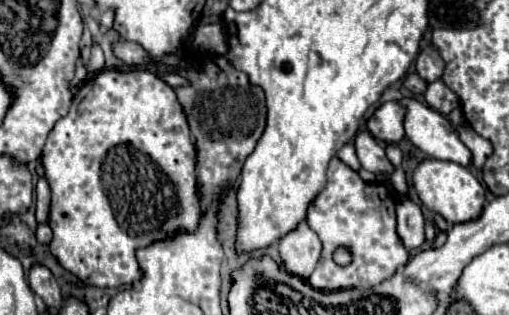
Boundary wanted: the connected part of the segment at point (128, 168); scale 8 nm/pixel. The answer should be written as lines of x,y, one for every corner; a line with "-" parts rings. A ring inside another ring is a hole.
131,68
131,70
103,70
99,72
95,78
87,80
79,92
73,98
73,104
69,108
69,114
65,118
61,118
55,128
51,130
47,144
43,148
41,154
41,162
45,166
45,180
51,186
51,210
49,210
49,226
53,230
53,240
49,244
51,254
55,254
55,258
59,260
59,264
67,270
71,270
77,278
81,278
85,284
89,286
97,286
97,288
121,288
121,286
129,286
135,280
141,280
143,272
139,268
137,262
137,250
139,248
147,248
153,242
159,240
169,240
175,234
183,234
183,232
195,232
201,220
201,202
199,202
199,192
197,192
197,166
195,166
195,144
189,136
189,126
187,126
187,118
181,110
181,104
177,102
177,96
173,92
171,86
167,86
161,78
157,78
153,72
149,70
139,70
139,68
-
107,156
107,194
103,190
103,182
101,182
101,162

